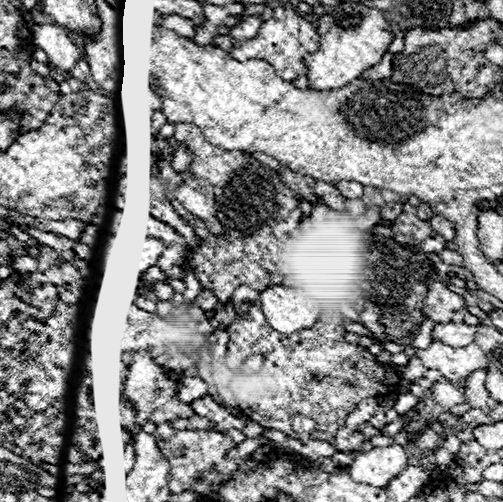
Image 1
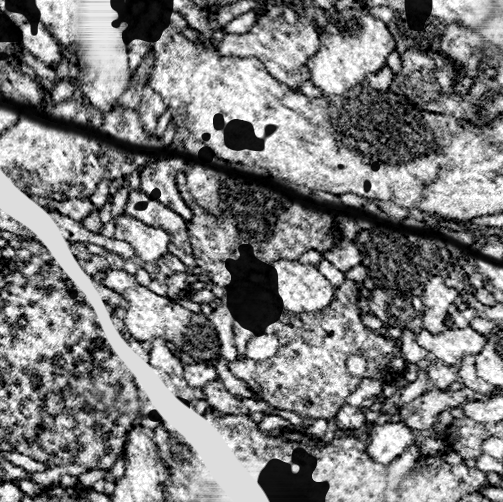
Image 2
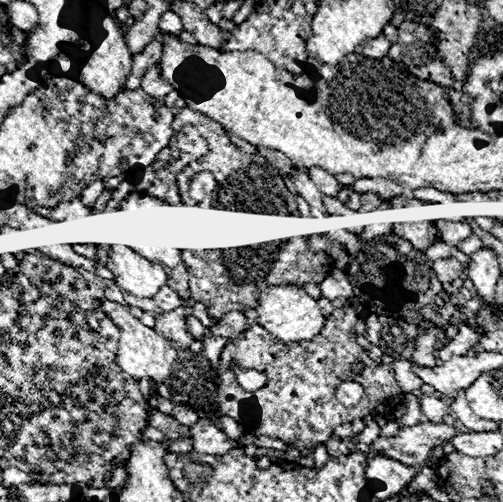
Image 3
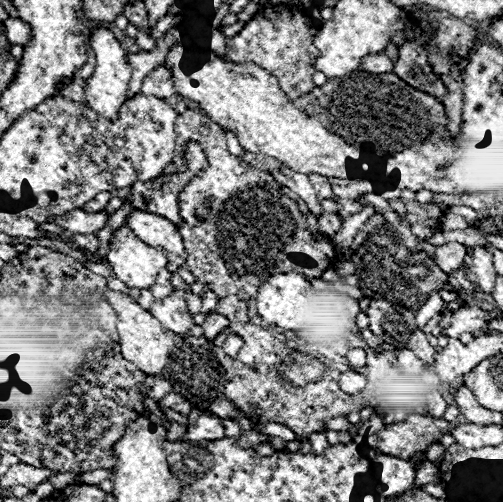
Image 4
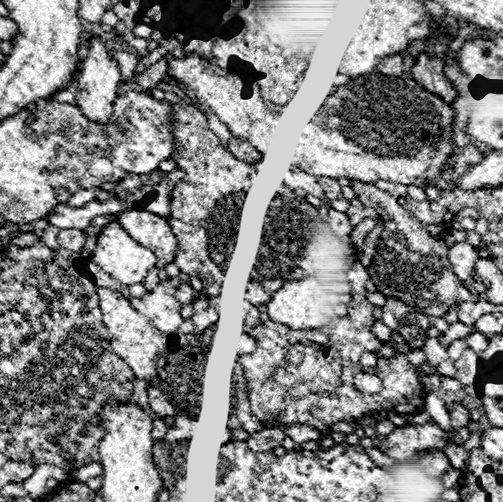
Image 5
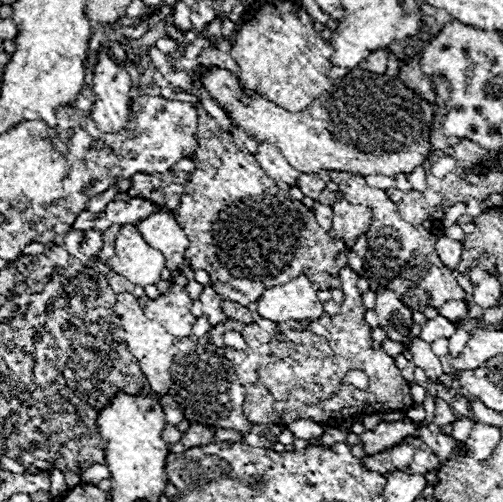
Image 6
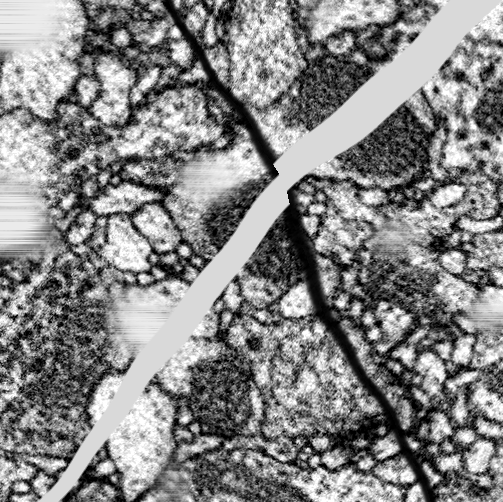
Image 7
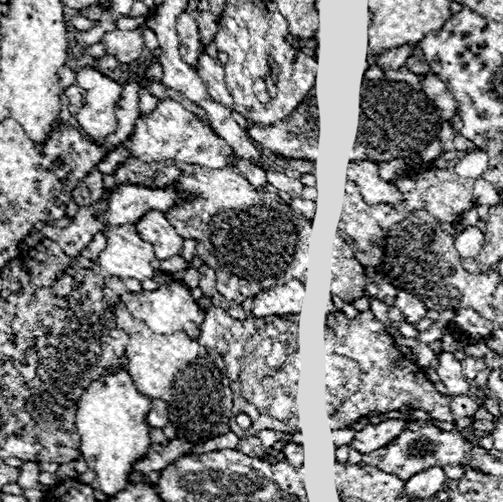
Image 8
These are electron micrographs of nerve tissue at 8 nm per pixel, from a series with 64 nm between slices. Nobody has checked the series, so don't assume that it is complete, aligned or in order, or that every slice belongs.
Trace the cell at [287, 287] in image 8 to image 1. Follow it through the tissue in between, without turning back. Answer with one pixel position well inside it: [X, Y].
[286, 309]

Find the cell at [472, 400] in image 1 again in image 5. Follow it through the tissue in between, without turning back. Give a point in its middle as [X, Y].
[497, 417]

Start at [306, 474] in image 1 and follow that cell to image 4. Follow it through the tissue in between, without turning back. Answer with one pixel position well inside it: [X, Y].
[330, 501]

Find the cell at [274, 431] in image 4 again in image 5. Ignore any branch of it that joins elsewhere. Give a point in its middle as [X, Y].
[300, 434]

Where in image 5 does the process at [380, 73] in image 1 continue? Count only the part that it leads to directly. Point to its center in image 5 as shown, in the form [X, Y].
[392, 66]

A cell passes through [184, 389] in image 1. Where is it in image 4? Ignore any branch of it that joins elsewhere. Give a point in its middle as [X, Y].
[175, 402]

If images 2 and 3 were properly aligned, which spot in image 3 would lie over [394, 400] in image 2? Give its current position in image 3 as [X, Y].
[385, 430]

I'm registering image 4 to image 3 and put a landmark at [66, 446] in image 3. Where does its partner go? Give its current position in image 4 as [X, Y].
[65, 431]

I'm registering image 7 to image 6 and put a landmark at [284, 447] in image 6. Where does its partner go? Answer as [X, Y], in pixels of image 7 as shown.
[300, 463]

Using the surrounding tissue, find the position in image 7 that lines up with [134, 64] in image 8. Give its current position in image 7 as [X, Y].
[156, 55]

